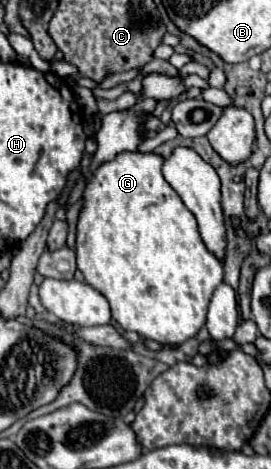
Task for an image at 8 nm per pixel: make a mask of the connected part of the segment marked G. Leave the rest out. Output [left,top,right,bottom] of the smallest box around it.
[76,153,224,345]

